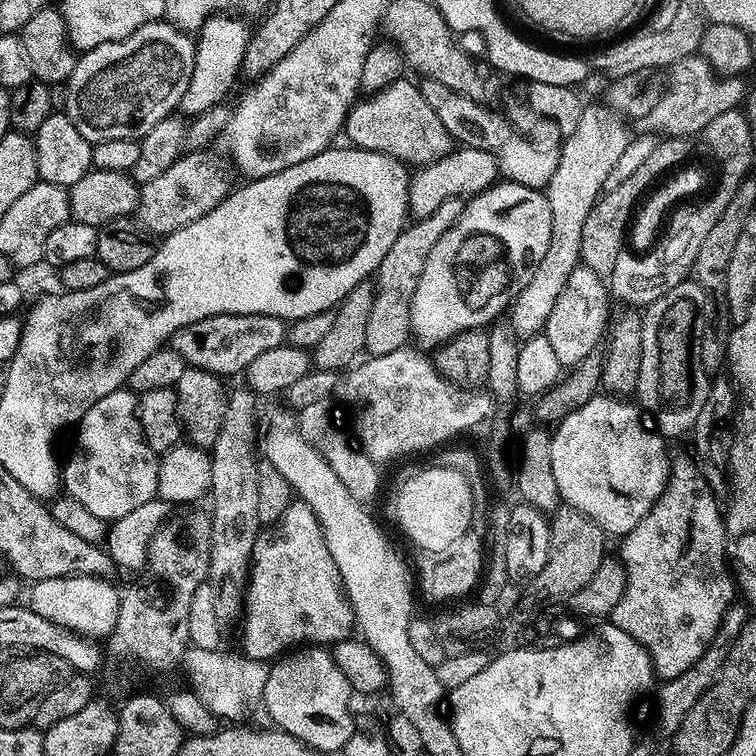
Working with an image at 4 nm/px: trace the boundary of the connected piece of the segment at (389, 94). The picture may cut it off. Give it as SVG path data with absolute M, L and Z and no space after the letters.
M407 78L395 80L390 86L357 99L348 110L342 132L345 137L348 135L349 145L393 156L409 166L433 164L454 147L452 136L446 126L442 126L438 114L434 114L430 102L426 102L419 85L411 84Z

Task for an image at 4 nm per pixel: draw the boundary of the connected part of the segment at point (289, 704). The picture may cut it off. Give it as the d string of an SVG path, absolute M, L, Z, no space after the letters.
M304 646L289 651L271 665L266 680L264 701L271 723L281 732L297 736L317 753L339 753L350 738L354 723L348 713L350 689L346 674L338 670L331 651L324 646Z

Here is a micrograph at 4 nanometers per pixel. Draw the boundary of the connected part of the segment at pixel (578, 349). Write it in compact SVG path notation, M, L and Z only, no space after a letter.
M574 270L570 274L542 329L542 334L550 340L564 368L576 367L595 353L595 347L598 342L601 343L610 320L608 300L610 301L610 292L603 277L594 274L592 270L588 272Z

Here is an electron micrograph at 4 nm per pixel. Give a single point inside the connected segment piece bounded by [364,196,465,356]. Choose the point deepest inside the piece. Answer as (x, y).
(389, 328)

